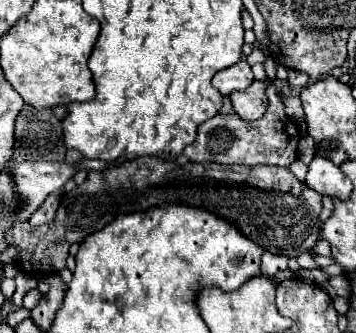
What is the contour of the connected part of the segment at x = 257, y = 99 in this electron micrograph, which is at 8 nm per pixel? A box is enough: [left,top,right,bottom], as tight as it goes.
[231,80,269,120]

